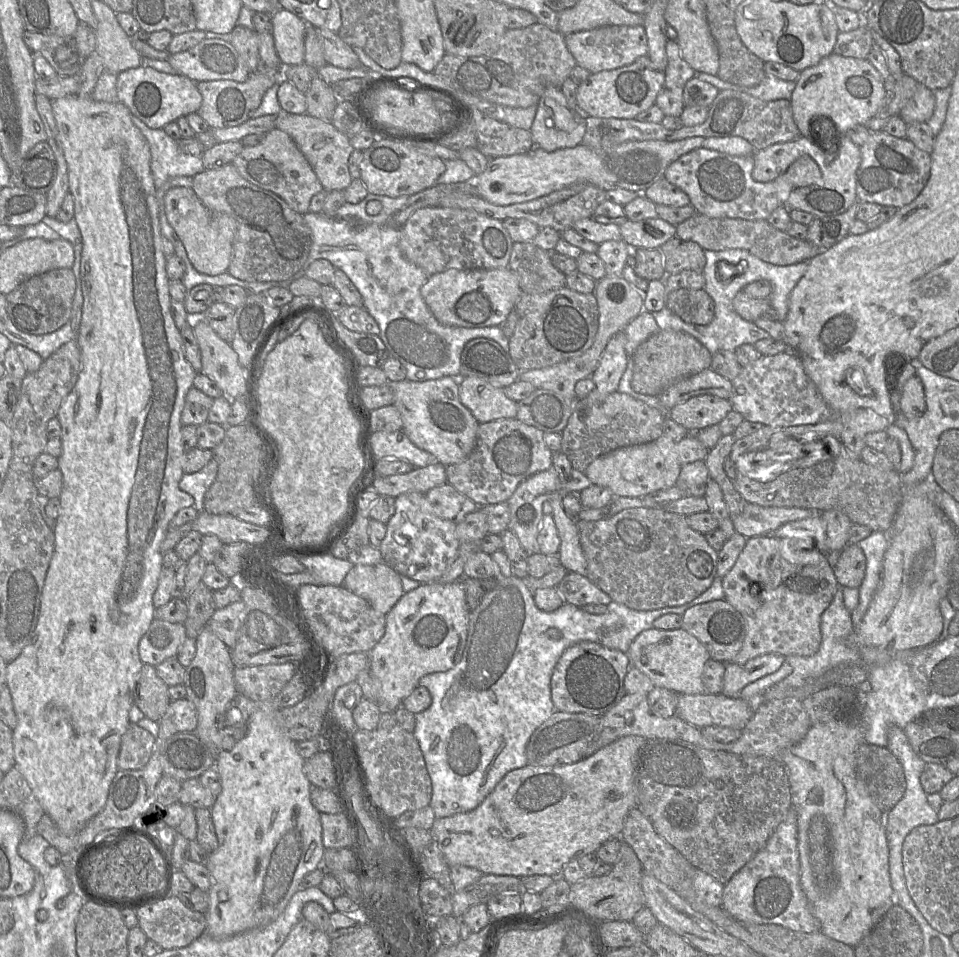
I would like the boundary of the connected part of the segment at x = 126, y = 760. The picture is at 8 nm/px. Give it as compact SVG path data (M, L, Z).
M130 723L121 738L118 770L139 770L148 763L156 738L136 723Z

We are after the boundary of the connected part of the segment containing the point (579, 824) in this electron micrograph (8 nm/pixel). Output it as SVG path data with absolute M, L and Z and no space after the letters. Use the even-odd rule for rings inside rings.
M629 735L572 764L556 766L533 766L527 764L522 768L514 769L503 777L494 790L474 810L466 813L457 813L445 818L436 818L430 829L431 834L434 840L438 842L448 866L463 865L475 868L483 874L511 875L515 877L530 875L561 876L561 871L568 862L577 860L586 854L595 853L609 839L620 838L627 813L637 806L636 769L639 752L645 742L646 738L644 737Z

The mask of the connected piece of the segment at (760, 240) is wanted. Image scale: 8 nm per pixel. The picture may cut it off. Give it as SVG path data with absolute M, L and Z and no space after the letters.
M695 214L676 226L676 237L693 241L703 250L721 251L743 249L764 262L778 266L808 261L828 248L819 248L806 239L796 239L786 232L777 230L767 220L745 220L740 218L711 218Z

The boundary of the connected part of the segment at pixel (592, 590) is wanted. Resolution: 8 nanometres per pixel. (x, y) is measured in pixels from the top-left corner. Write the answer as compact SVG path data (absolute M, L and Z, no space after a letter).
M568 572L556 586L566 603L582 607L587 604L605 604L612 602L610 596L592 583L586 576Z

